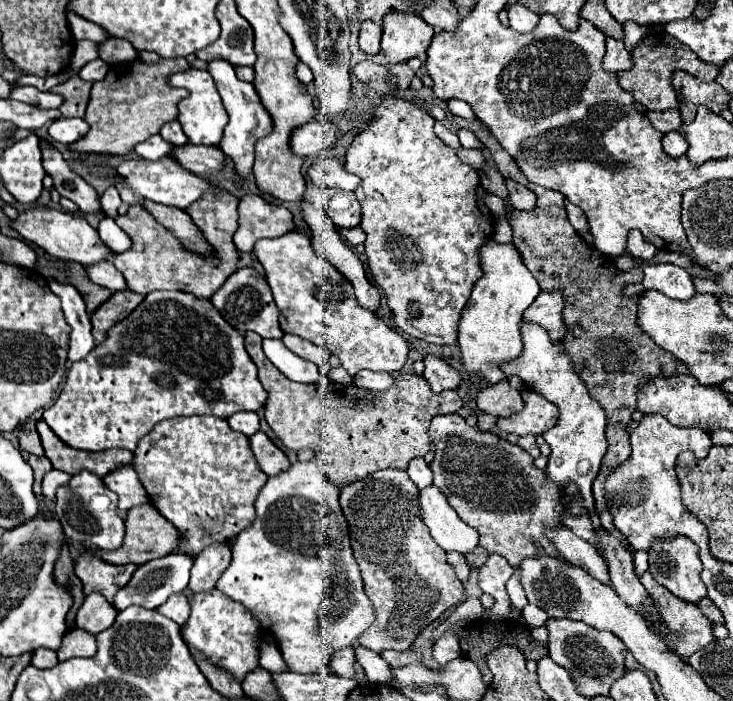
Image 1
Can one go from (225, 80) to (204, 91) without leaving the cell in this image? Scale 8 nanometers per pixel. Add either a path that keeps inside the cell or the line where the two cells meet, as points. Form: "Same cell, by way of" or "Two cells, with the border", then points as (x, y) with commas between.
Two cells, with the border (208, 70), (213, 77), (215, 88), (218, 89), (229, 117), (228, 124), (224, 129), (222, 142), (219, 146)

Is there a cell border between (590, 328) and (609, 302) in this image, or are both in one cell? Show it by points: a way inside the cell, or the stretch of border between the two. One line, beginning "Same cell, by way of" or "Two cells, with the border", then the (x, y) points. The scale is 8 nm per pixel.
Same cell, by way of (594, 314)

